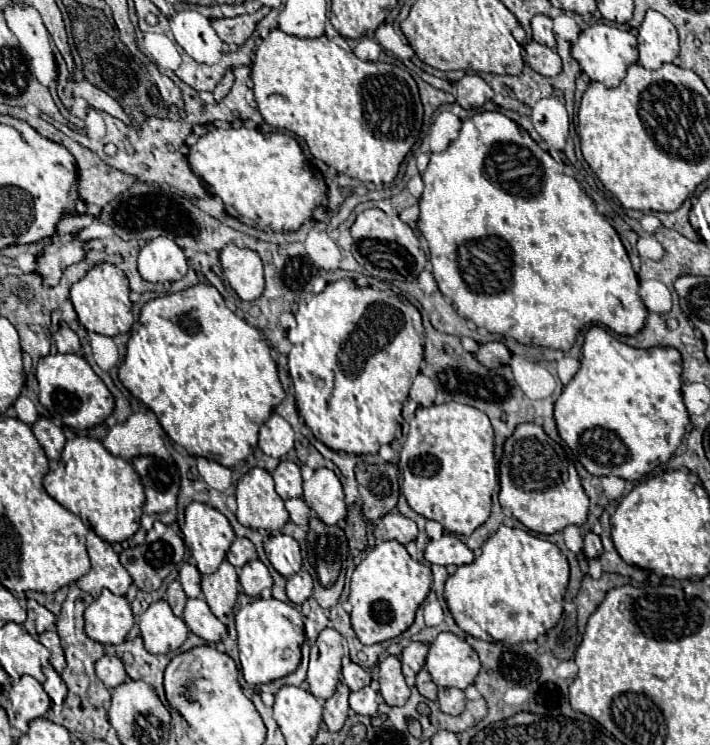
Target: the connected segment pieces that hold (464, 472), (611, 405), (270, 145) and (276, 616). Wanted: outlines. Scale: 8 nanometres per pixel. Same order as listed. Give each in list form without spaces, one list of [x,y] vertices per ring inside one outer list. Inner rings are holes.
[[[455,401],[427,409],[419,407],[399,465],[403,473],[403,495],[411,509],[425,519],[443,523],[455,535],[471,535],[489,519],[491,495],[499,479],[493,455],[493,427],[483,411]],[[427,435],[433,437],[433,443],[425,443]]]
[[[593,325],[585,335],[581,367],[569,385],[563,387],[563,393],[555,403],[559,435],[567,441],[567,445],[591,475],[617,475],[631,481],[641,479],[655,467],[667,463],[687,433],[689,413],[681,397],[681,371],[683,363],[677,349],[635,349],[615,339],[609,331]]]
[[[211,129],[195,145],[189,147],[187,161],[191,171],[207,183],[211,193],[221,197],[227,207],[233,207],[239,215],[251,219],[257,227],[269,227],[273,231],[289,233],[299,229],[307,219],[311,219],[315,207],[321,205],[323,191],[319,189],[309,165],[305,163],[305,155],[295,141],[295,137],[285,133],[261,133],[257,129]]]
[[[275,597],[257,599],[241,607],[235,615],[235,625],[239,633],[239,657],[243,677],[251,685],[263,685],[293,673],[301,663],[303,645],[303,615],[297,607],[283,603]]]

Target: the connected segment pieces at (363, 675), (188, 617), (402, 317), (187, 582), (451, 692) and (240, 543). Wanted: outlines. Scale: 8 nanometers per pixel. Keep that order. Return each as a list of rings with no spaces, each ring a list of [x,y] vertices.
[[[345,655],[343,657],[343,681],[349,685],[351,691],[359,691],[371,683],[371,675],[361,665],[353,663],[349,655]]]
[[[187,599],[183,621],[195,635],[209,643],[217,643],[227,637],[227,627],[211,613],[205,599]]]
[[[351,279],[329,283],[325,291],[299,305],[297,325],[289,331],[289,375],[293,379],[297,411],[313,435],[333,451],[353,455],[375,455],[381,445],[391,443],[401,425],[401,409],[407,401],[409,387],[423,361],[423,323],[421,313],[403,295],[391,289],[379,291],[357,287]]]
[[[185,563],[179,571],[179,583],[185,589],[187,597],[199,597],[201,595],[201,573],[197,571],[195,565]]]
[[[447,687],[447,689],[439,689],[439,707],[443,713],[449,715],[459,715],[465,707],[465,693],[457,687]]]
[[[237,537],[231,549],[227,551],[227,561],[237,569],[241,569],[253,557],[255,557],[255,545],[247,537]]]

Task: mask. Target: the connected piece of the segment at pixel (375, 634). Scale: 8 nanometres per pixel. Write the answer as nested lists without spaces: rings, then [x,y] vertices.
[[[399,541],[377,543],[377,547],[355,567],[353,577],[351,577],[351,593],[349,593],[349,603],[353,605],[351,625],[353,625],[357,639],[363,645],[373,645],[373,643],[393,639],[393,637],[401,635],[405,629],[409,629],[411,623],[415,621],[415,611],[419,609],[419,605],[429,595],[431,583],[433,583],[431,569],[425,563],[415,561]]]

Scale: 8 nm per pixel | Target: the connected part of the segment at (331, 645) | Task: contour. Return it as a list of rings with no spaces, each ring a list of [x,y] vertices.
[[[323,629],[311,647],[311,661],[307,671],[309,691],[317,699],[329,699],[341,677],[343,637],[335,629]]]

